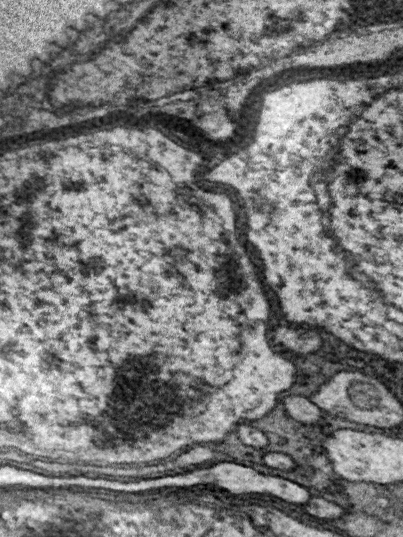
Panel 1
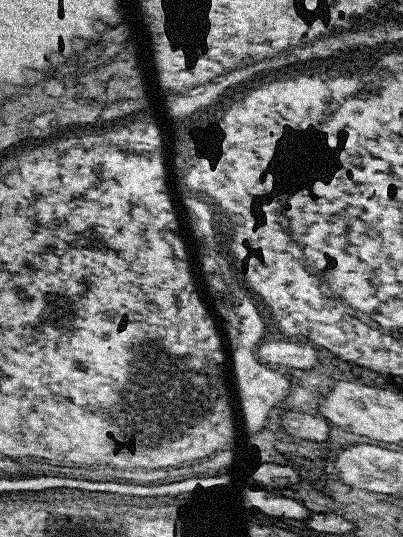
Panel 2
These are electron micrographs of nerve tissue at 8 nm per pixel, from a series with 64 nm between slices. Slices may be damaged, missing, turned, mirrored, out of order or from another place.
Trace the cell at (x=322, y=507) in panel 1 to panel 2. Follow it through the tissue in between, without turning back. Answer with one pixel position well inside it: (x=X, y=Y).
(x=331, y=523)

